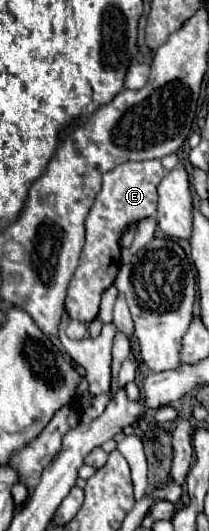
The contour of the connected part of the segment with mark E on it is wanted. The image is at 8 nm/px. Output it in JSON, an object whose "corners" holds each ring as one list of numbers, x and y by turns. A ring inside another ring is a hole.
{"corners":[[159,160,125,162,103,176,103,188,97,194,95,204,85,220,85,228,89,228,89,236,81,250,79,266,67,288,65,310,69,312,71,318,89,324,97,316,101,294,113,284,113,280,119,272,119,266,121,266,121,254,119,254,121,232,129,224,141,220,141,218,147,218,155,212,157,186,163,176,165,176,165,170]]}

